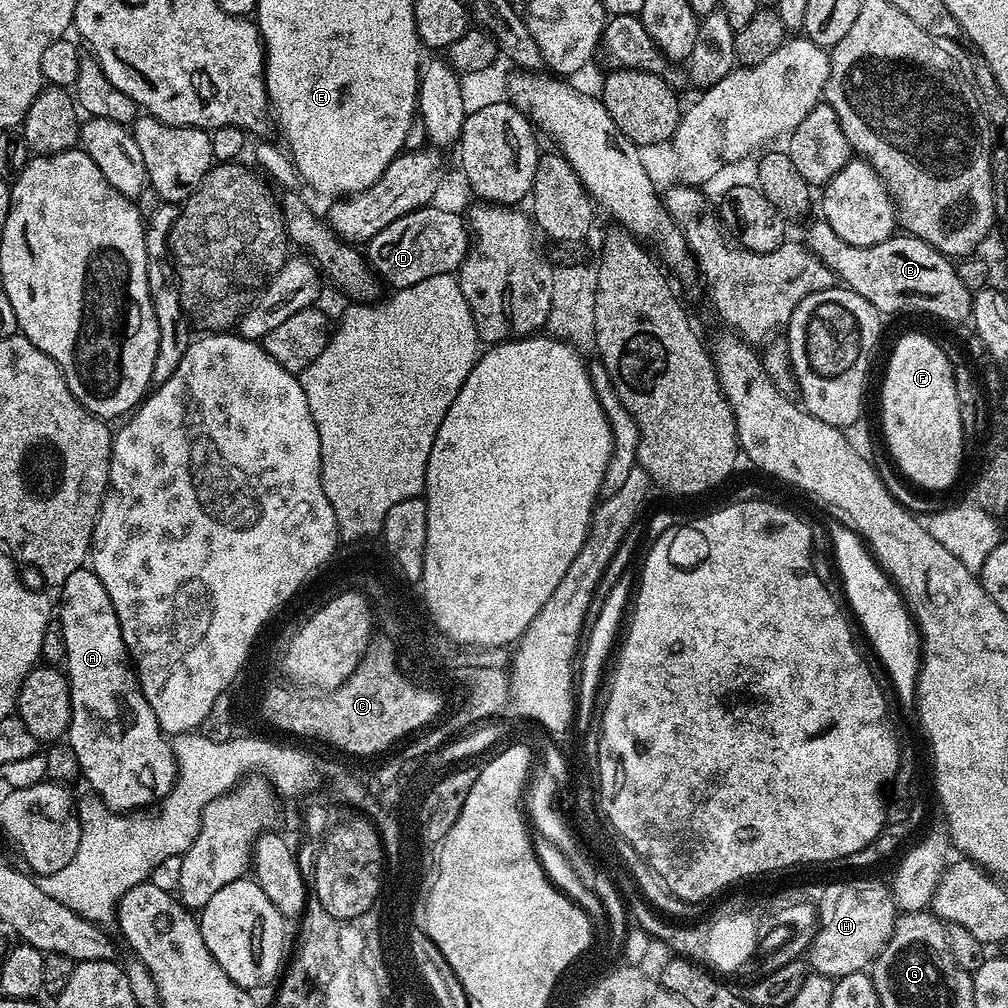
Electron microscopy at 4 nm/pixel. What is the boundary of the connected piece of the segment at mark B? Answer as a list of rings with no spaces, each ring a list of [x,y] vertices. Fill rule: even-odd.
[[[822,218],[809,226],[802,237],[803,243],[823,264],[834,270],[837,281],[852,292],[862,294],[866,302],[876,307],[877,312],[925,312],[928,316],[937,316],[940,320],[949,320],[956,324],[959,320],[967,321],[972,315],[973,293],[958,278],[956,264],[949,257],[942,255],[934,246],[930,246],[922,238],[907,234],[894,234],[886,242],[878,242],[878,246],[850,246],[850,242],[842,242],[834,230]]]

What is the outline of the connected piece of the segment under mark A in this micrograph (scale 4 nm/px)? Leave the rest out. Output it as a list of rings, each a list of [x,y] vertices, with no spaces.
[[[91,567],[74,570],[64,584],[59,585],[60,617],[58,623],[66,642],[66,675],[70,686],[72,721],[68,727],[66,744],[76,755],[75,767],[88,779],[91,791],[105,800],[117,812],[144,810],[172,794],[178,779],[178,756],[168,745],[169,737],[160,730],[150,702],[140,691],[135,667],[130,663],[128,647],[118,626],[118,614],[114,614],[114,602],[106,594],[106,586],[96,577]]]

